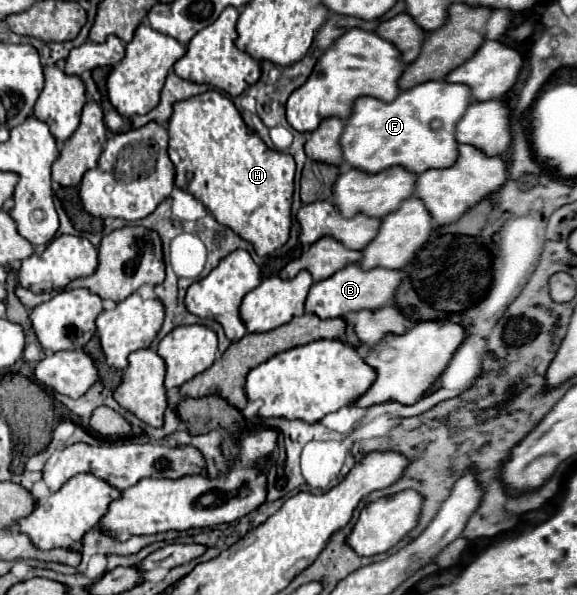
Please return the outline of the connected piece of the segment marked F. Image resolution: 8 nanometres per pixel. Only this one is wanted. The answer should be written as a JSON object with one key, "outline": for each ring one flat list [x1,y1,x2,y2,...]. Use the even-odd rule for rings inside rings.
{"outline":[[428,81,416,85,408,91,402,91,392,103,384,103,374,97,358,97,340,139,344,159,354,169,370,175,394,165,400,165,416,175,428,169,452,167,458,159,454,127,466,113,468,105,470,89,466,89,466,85,450,85,448,81],[434,119,442,121,438,131,430,129]]}

